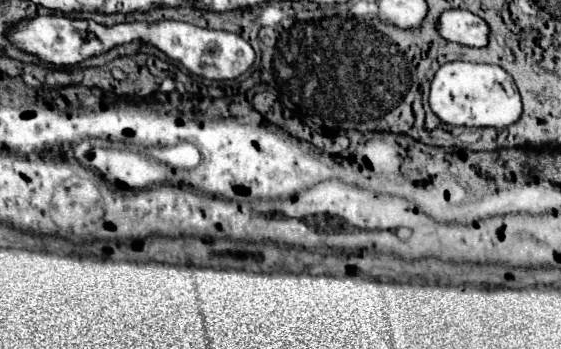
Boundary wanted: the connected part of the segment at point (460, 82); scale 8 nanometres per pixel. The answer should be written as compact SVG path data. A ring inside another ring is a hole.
M451 61L439 67L431 81L431 111L449 125L467 127L507 127L521 117L521 97L513 77L497 65Z

